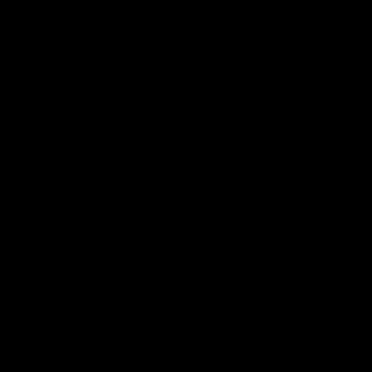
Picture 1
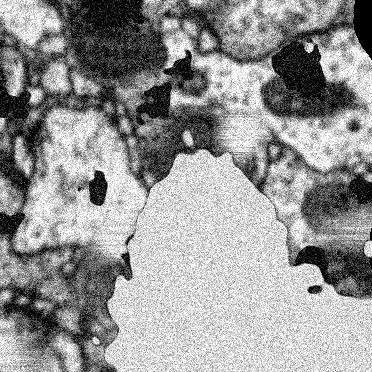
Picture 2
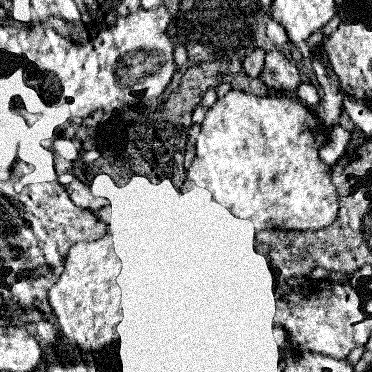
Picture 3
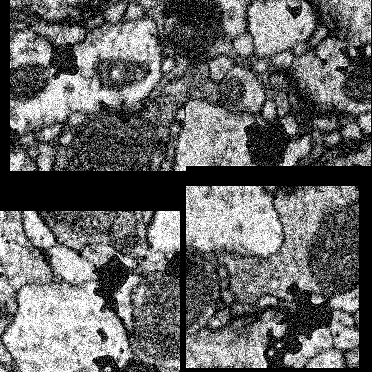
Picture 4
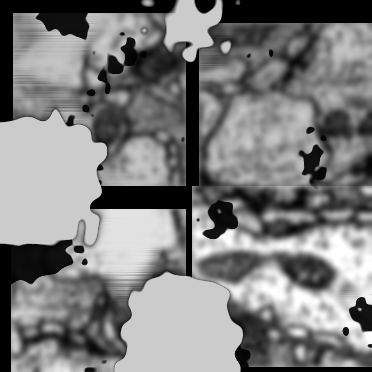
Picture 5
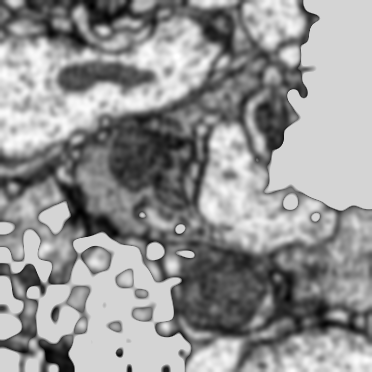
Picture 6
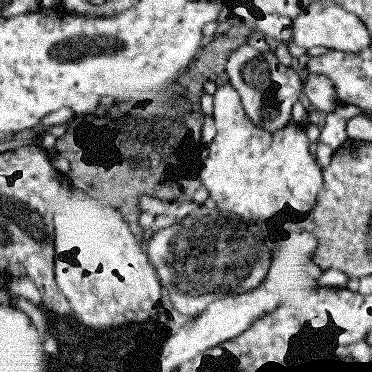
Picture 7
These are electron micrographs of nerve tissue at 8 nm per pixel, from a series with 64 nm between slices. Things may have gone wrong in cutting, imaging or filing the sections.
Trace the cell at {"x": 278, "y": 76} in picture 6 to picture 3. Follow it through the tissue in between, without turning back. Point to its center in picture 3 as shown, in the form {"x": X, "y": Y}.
{"x": 253, "y": 65}

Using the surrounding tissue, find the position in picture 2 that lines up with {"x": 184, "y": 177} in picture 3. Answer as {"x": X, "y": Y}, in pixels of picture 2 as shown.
{"x": 144, "y": 189}

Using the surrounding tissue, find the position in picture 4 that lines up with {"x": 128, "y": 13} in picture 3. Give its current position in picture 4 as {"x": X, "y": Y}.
{"x": 117, "y": 24}

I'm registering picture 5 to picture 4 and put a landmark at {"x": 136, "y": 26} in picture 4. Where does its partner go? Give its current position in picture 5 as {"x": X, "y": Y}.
{"x": 205, "y": 222}

